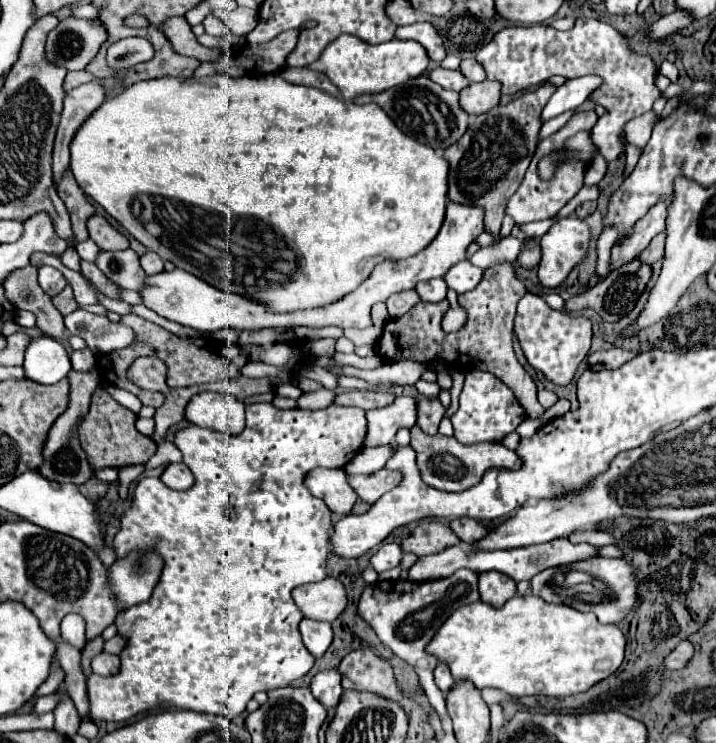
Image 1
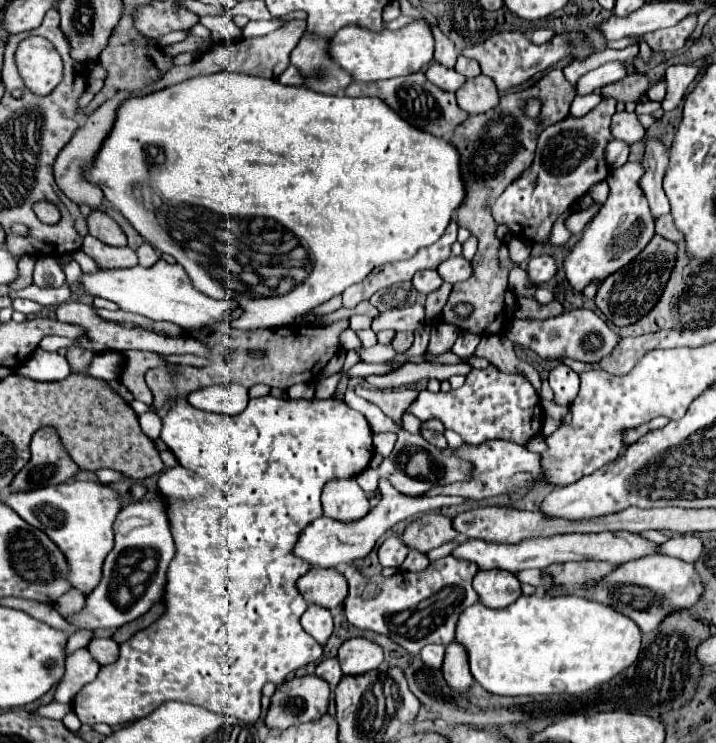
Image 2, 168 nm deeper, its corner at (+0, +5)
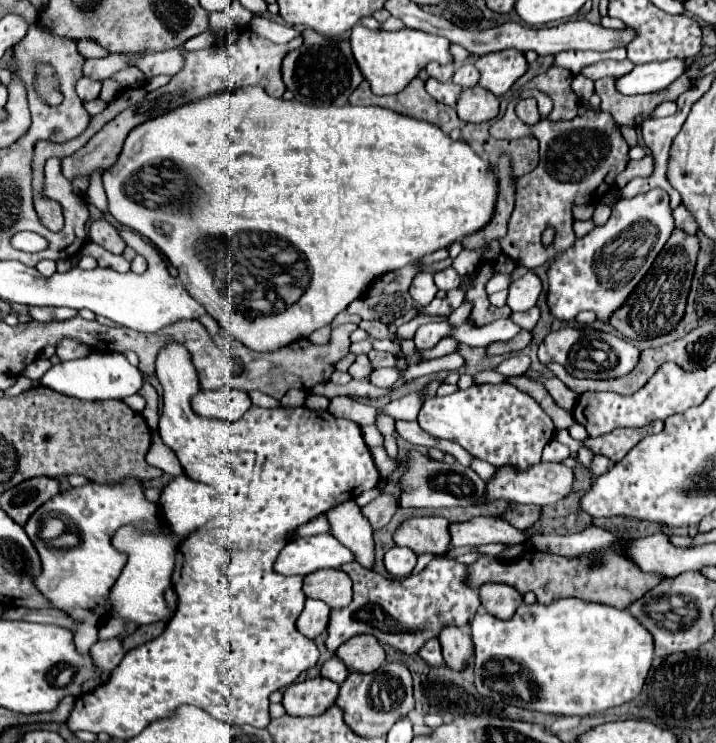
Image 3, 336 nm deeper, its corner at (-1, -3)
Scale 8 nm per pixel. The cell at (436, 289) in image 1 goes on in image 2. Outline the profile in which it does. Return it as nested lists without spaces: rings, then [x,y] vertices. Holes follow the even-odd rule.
[[[424,270],[424,272],[414,274],[412,284],[420,294],[428,296],[430,292],[434,292],[434,290],[438,290],[442,286],[442,278],[440,278],[440,274],[436,270]]]

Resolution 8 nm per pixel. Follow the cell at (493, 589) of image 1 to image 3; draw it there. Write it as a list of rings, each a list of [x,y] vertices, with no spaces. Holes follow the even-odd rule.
[[[489,582],[479,588],[481,606],[499,620],[509,620],[515,610],[521,606],[523,596],[509,584]]]

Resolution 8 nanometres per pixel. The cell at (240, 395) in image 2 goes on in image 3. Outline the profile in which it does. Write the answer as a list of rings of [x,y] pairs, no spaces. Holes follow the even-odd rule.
[[[201,390],[191,398],[191,408],[195,414],[205,418],[219,418],[219,420],[239,420],[249,408],[251,400],[249,394],[243,390]]]

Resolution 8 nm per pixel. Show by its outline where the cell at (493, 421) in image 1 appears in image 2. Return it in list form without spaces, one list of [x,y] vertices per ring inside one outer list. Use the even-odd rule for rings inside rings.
[[[492,364],[484,370],[472,370],[466,376],[464,386],[458,390],[438,394],[422,390],[418,398],[410,404],[408,412],[420,418],[422,422],[430,418],[442,420],[444,426],[458,432],[466,444],[482,444],[486,440],[508,440],[524,444],[542,426],[542,406],[536,390],[532,390],[532,384],[524,376],[504,374]]]

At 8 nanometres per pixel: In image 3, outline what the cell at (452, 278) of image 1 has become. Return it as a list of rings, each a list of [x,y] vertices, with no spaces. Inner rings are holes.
[[[445,268],[441,272],[435,272],[433,278],[435,278],[435,284],[439,290],[451,290],[461,284],[461,276],[453,268]]]

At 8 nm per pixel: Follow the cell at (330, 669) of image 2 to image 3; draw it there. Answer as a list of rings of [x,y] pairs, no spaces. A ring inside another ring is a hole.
[[[333,656],[333,658],[329,658],[329,660],[321,666],[321,676],[329,678],[329,680],[333,680],[333,682],[337,682],[337,684],[341,684],[341,682],[349,676],[349,670],[347,670],[347,666],[345,666],[337,656]]]

